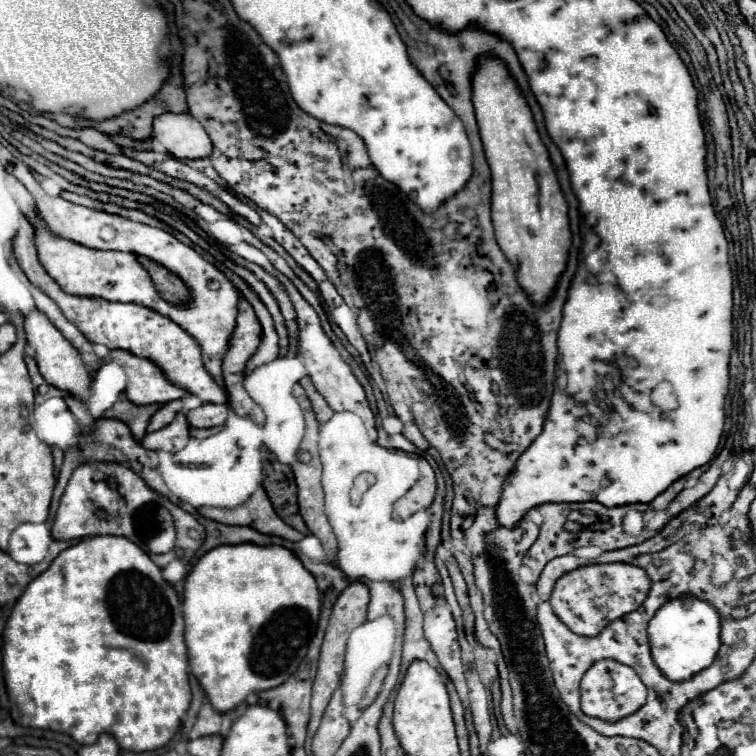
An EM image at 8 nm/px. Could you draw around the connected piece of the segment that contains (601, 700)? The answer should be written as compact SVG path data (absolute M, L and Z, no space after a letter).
M598 660L592 666L592 680L580 682L580 700L582 700L582 712L600 720L620 720L624 716L630 716L640 708L646 700L646 686L642 684L640 676L626 664L620 664L616 660Z

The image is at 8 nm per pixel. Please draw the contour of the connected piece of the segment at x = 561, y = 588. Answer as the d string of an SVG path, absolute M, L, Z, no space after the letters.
M590 564L564 574L554 586L550 604L554 608L554 614L572 632L592 638L598 636L602 628L612 620L622 618L628 612L634 612L646 600L650 584L652 580L648 578L648 574L634 564Z

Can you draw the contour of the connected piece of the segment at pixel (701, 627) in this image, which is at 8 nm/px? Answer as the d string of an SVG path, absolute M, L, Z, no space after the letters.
M696 596L672 598L664 602L654 618L648 622L648 638L652 648L652 658L658 668L674 682L688 680L696 672L704 670L714 662L720 648L720 614L718 610Z

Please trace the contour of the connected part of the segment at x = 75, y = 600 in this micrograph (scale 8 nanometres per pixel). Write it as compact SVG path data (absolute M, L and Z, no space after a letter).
M94 536L84 538L78 544L66 548L56 556L56 560L48 566L46 572L36 576L18 598L12 608L12 614L2 632L2 668L8 698L12 704L12 718L20 726L42 728L52 732L62 732L72 736L78 744L94 744L102 732L114 736L122 750L132 752L148 752L166 746L180 726L180 718L186 714L190 706L190 682L188 682L188 652L184 644L184 620L180 610L180 600L172 584L162 578L160 568L150 560L150 556L130 542L128 538L118 536Z

